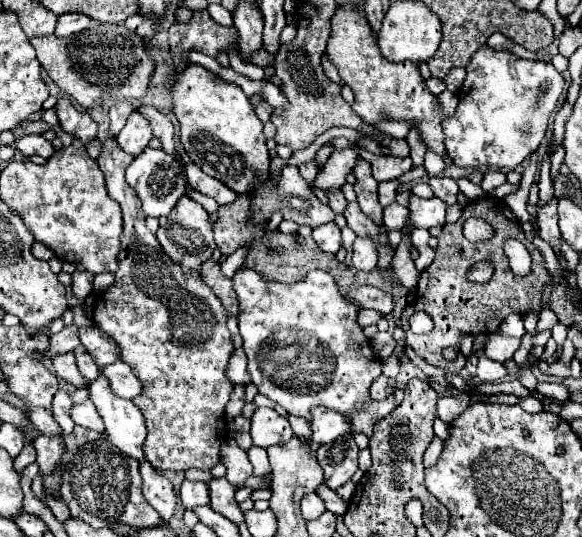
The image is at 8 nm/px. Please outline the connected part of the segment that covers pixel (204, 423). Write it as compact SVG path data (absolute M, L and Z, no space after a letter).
M110 138L104 142L104 150L98 158L98 166L104 172L106 188L112 200L122 206L124 214L124 232L122 232L122 252L120 268L114 274L116 282L98 296L94 308L94 324L106 332L120 348L120 360L124 360L134 376L142 382L142 392L132 402L140 408L146 418L148 436L144 442L146 460L158 470L188 470L202 468L210 470L220 462L220 446L226 436L224 406L230 400L232 388L226 378L226 364L232 356L232 338L226 328L226 310L216 298L216 294L202 282L194 272L182 272L180 264L174 264L162 250L158 238L146 228L146 214L138 204L138 196L126 184L124 174L130 166L132 156L118 148L116 140Z

